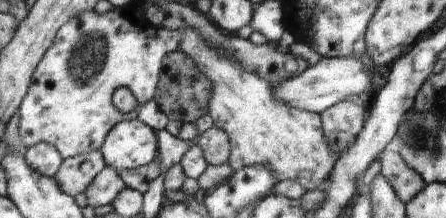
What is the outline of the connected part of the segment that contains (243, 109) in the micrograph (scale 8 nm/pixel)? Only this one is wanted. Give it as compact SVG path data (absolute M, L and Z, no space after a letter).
M191 28L179 30L182 39L182 52L190 55L196 66L213 84L212 94L208 105L208 114L214 126L224 129L230 138L230 159L227 163L234 172L254 165L268 167L277 180L293 180L299 182L306 191L321 188L338 161L338 153L327 143L322 129L320 114L295 109L290 105L278 102L274 98L274 85L266 82L254 73L242 68L239 62L225 56L220 50L208 46L203 38Z

